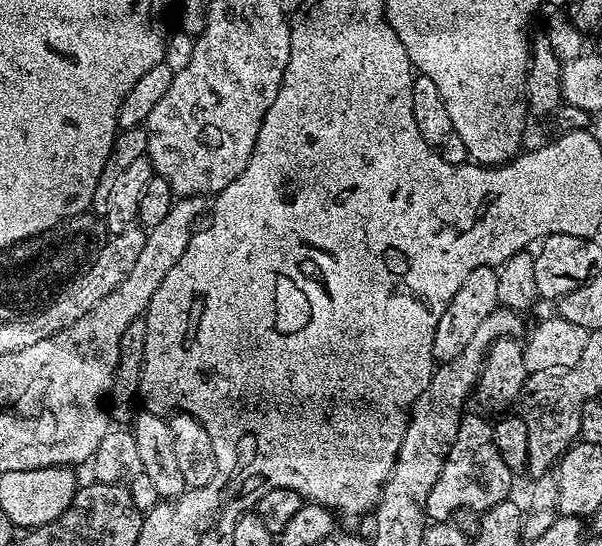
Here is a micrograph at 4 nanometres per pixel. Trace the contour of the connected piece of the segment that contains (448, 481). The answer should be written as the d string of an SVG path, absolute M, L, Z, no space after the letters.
M463 416L460 431L456 431L456 439L444 459L440 479L436 479L436 487L428 491L426 515L431 522L449 522L458 509L485 511L511 496L510 488L516 481L515 474L510 472L508 463L500 459L500 451L494 442L493 424L485 416L477 416Z

